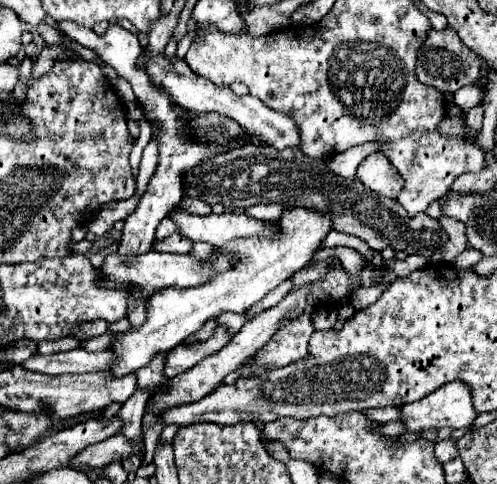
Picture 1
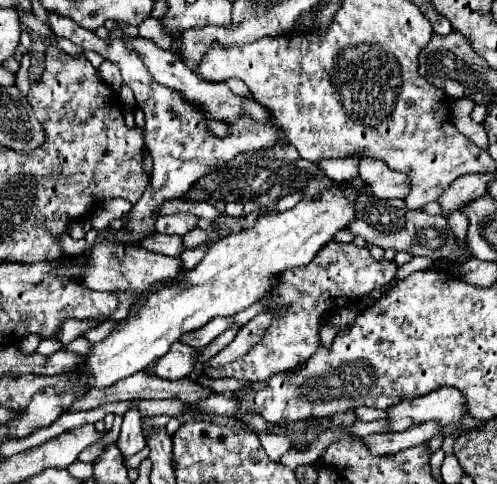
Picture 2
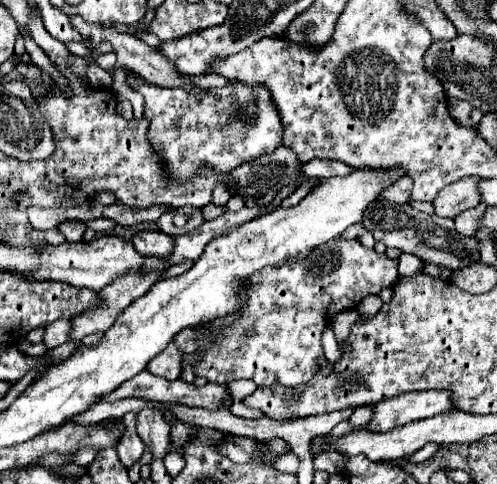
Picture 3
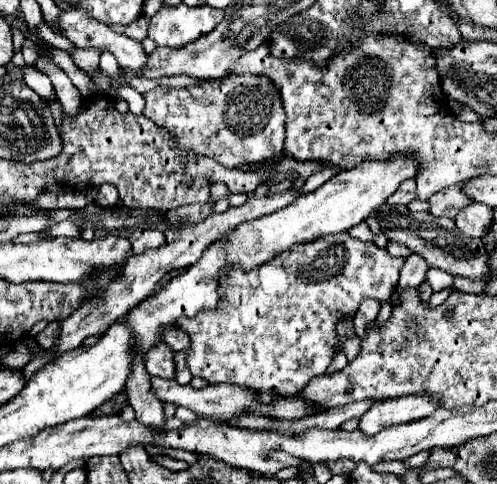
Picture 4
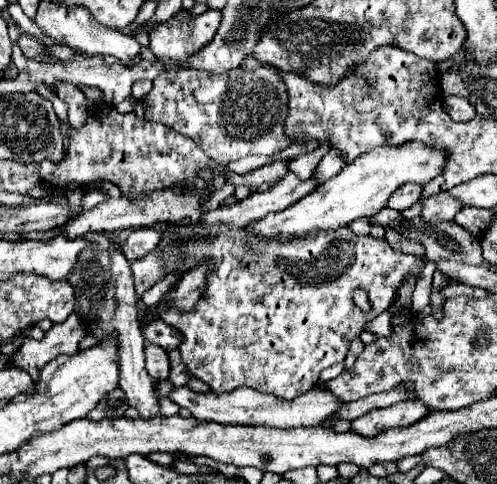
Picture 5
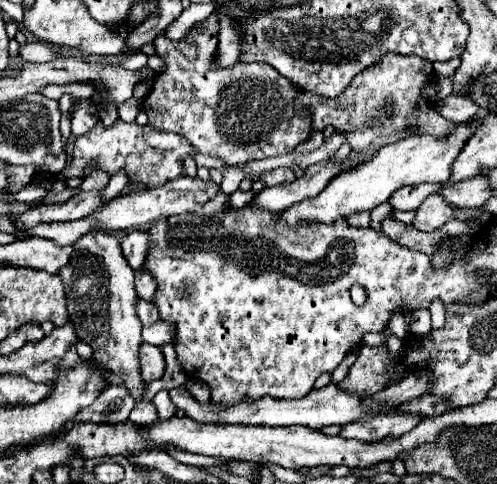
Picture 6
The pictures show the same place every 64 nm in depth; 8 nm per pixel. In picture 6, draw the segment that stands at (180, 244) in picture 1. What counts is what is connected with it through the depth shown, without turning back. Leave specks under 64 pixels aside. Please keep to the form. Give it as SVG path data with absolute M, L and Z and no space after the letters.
M132 230L122 238L122 242L120 242L122 254L128 260L132 270L140 270L140 266L146 258L146 252L148 252L148 244L150 244L148 234L142 230Z

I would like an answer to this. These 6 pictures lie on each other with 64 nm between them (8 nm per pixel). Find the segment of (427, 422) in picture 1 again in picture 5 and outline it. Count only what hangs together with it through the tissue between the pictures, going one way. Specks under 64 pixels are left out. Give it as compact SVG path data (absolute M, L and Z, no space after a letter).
M408 400L408 402L400 402L400 404L394 404L388 408L380 408L380 410L372 410L368 414L360 416L360 420L352 422L350 432L366 436L366 438L374 438L380 432L386 432L390 428L412 426L414 422L424 418L426 414L428 414L428 408L424 402Z

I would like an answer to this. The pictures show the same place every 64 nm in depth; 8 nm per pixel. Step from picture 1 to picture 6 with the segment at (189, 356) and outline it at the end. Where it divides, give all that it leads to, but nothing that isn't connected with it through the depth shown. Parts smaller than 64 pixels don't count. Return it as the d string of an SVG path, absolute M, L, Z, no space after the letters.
M144 344L140 346L140 374L144 376L144 382L152 382L162 378L166 368L162 350L152 346L152 344Z

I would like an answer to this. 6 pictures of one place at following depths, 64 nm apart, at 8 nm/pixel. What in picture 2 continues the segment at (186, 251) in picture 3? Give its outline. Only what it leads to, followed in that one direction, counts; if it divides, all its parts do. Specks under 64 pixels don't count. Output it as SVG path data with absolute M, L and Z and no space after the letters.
M198 228L184 234L184 250L192 250L192 248L198 248L198 246L204 246L204 244L210 244L208 236L204 236L204 232L200 232Z

